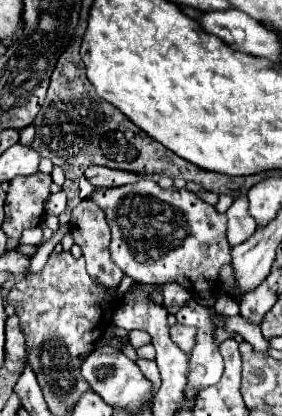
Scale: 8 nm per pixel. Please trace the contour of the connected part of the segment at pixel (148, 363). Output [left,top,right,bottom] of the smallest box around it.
[137,356,161,388]

